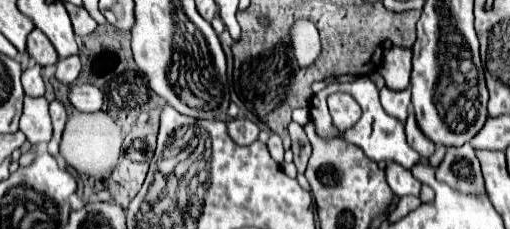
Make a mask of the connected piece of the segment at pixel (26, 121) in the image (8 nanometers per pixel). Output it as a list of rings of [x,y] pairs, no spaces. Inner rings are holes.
[[[24,97],[24,111],[20,117],[20,131],[34,143],[48,143],[52,137],[52,123],[48,115],[46,97]]]

